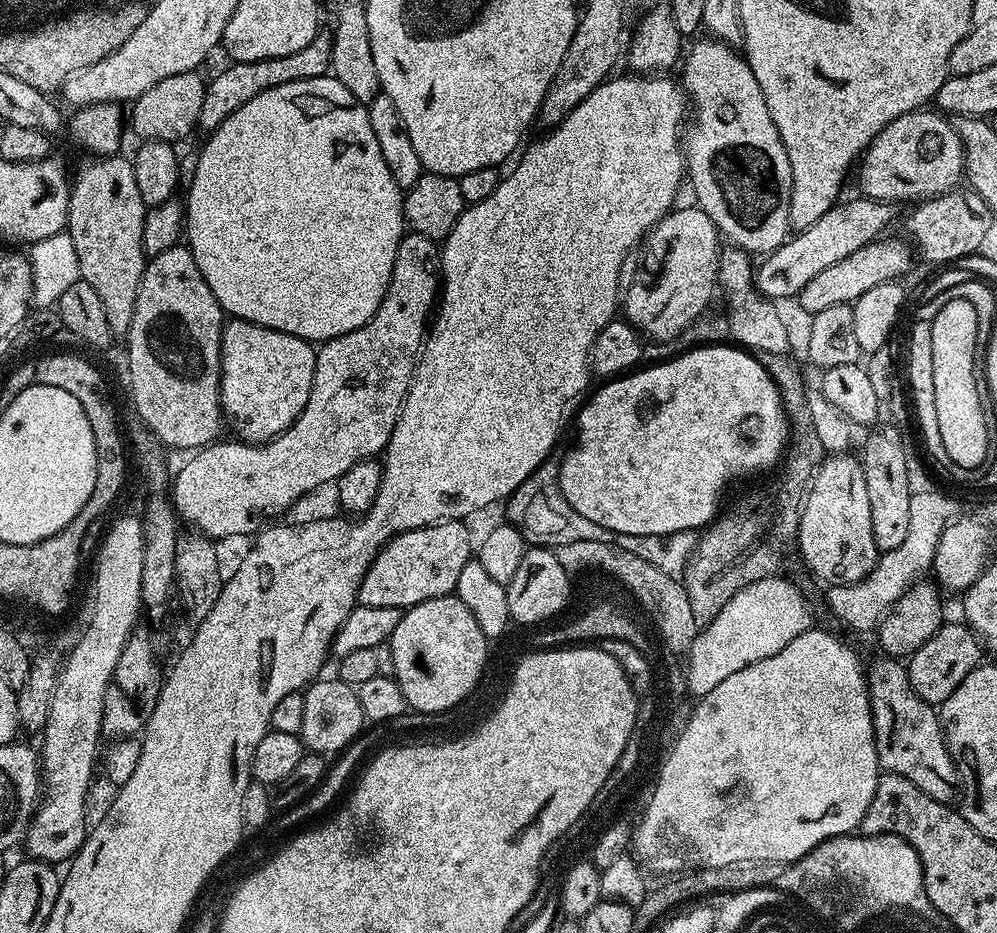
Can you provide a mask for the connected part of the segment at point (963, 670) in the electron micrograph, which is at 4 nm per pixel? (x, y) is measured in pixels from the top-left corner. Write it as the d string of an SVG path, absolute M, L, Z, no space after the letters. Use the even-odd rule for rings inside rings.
M945 622L940 629L931 636L916 652L907 657L906 667L910 686L914 686L914 694L928 704L939 706L958 690L962 678L966 678L981 663L980 656L976 653L978 637L967 623L951 624Z

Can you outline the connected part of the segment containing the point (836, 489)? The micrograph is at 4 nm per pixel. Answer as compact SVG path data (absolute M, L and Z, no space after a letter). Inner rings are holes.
M828 454L825 455L820 467L813 474L812 483L808 488L808 496L804 500L803 511L801 512L800 525L797 530L798 556L804 559L804 564L820 580L825 580L825 585L852 584L865 579L874 570L878 561L878 549L874 542L874 528L870 526L870 498L866 495L866 478L860 465L859 459L852 454Z

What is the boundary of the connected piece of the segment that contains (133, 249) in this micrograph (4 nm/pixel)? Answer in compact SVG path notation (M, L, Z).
M123 155L98 156L88 158L70 180L68 193L68 222L66 231L73 239L75 253L78 254L80 279L85 280L102 302L106 310L106 322L110 322L113 334L127 333L130 322L134 318L134 302L138 302L138 290L142 286L142 274L146 257L142 246L142 226L146 205L142 202L142 194L138 194L138 182L134 182L134 170L131 159Z

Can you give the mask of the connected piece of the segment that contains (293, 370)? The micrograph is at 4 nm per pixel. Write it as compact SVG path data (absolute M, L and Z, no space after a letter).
M235 318L229 319L224 326L224 333L222 334L222 346L220 347L220 398L227 423L233 424L236 427L235 435L241 441L249 444L267 444L268 441L275 438L275 436L282 435L288 427L302 414L302 410L306 406L306 402L310 398L310 390L314 382L314 366L316 365L317 349L311 343L302 338L298 338L294 334L286 334L278 330L270 330L261 324L254 322L246 322L245 320L237 320Z

